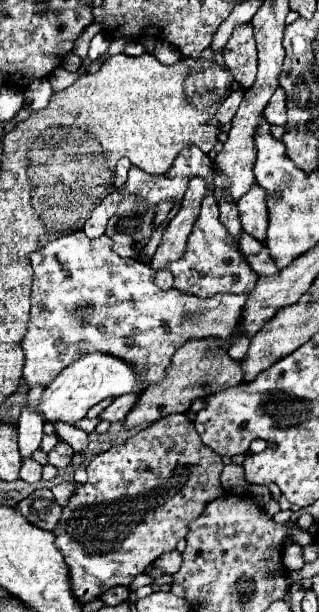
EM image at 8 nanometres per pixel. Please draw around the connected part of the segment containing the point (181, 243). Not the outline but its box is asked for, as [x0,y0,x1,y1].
[150,178,210,270]

